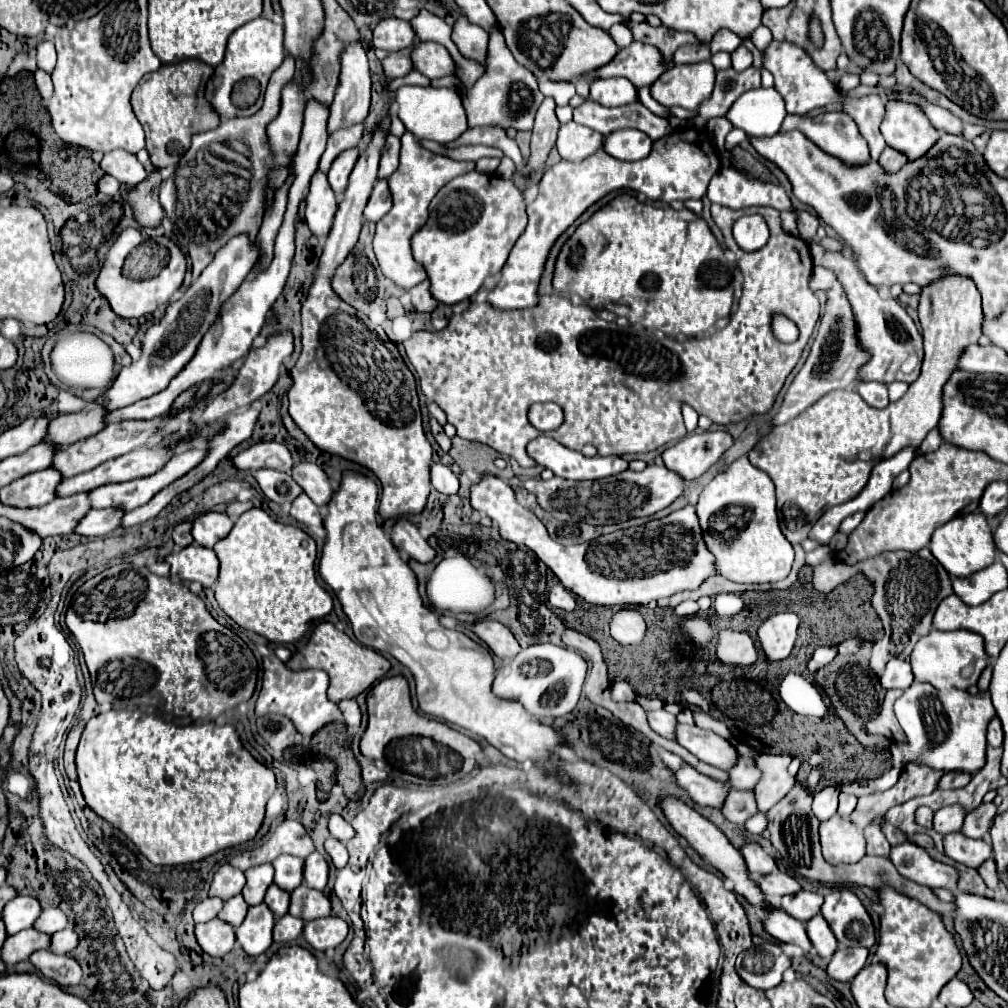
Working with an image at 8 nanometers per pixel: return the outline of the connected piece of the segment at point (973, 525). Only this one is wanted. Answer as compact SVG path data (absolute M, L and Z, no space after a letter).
M971 512L971 514L961 514L947 524L939 526L929 542L931 554L941 562L941 566L953 576L953 578L965 578L989 564L995 562L995 546L993 546L993 536L991 536L991 526L985 514L981 512Z

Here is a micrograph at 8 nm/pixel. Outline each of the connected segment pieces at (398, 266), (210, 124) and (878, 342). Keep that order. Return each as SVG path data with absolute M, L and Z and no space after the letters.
M405 132L401 136L401 164L389 178L389 190L393 196L393 208L387 216L383 216L377 224L377 232L373 238L373 248L377 262L381 266L381 272L393 280L401 288L413 288L419 282L427 280L425 268L413 258L411 254L411 238L417 230L421 230L421 224L427 222L427 208L429 202L435 198L435 194L455 176L471 172L475 168L475 162L457 162L453 158L429 152L421 148L413 134Z
M183 60L177 64L163 64L135 88L131 96L131 106L147 134L145 148L155 168L177 164L187 152L193 134L213 130L219 124L219 114L213 112L213 106L205 98L205 84L211 74L213 68L205 62Z
M811 244L810 254L814 266L823 266L831 268L837 274L837 280L843 284L845 294L849 298L849 304L853 308L853 316L857 322L857 342L859 346L871 356L861 368L859 368L859 382L883 382L883 384L891 384L891 382L915 382L921 370L921 362L915 366L915 370L911 370L909 374L901 372L901 364L905 360L909 360L911 356L917 360L923 360L923 336L919 334L915 322L911 320L911 316L905 312L905 308L901 304L897 304L893 298L881 298L877 294L877 290L861 276L857 264L853 258L843 258L843 254L839 252L831 252L823 250L817 244Z

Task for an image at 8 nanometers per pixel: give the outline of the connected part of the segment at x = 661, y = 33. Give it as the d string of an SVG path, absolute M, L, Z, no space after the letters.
M647 22L643 24L631 24L631 32L633 32L633 40L637 42L645 42L645 44L651 44L655 48L659 48L661 56L663 56L663 64L669 64L673 60L673 54L675 50L683 44L701 44L697 40L695 34L689 34L689 32L673 32L665 26L659 26L659 28L653 28L649 26Z

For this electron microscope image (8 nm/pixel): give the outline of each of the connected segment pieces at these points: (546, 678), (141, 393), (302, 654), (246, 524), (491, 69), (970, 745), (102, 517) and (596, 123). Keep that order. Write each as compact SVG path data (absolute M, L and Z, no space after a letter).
M533 644L515 656L507 672L497 672L493 682L493 694L499 698L521 702L535 718L557 718L569 714L575 708L585 672L587 662L575 650L555 644Z
M237 234L225 246L221 246L213 262L185 290L185 294L177 302L169 304L165 318L147 330L141 358L119 372L119 376L115 378L107 394L101 398L101 402L105 402L109 410L117 410L165 390L167 384L189 364L203 334L217 318L221 304L239 288L239 284L243 282L255 260L257 260L257 240L251 240L249 234Z
M321 622L313 630L309 642L299 652L295 652L293 658L287 662L287 668L299 668L299 670L319 668L319 670L325 670L329 674L327 696L331 702L339 704L341 700L357 698L375 680L383 678L389 672L389 662L381 654L377 654L375 650L353 642L345 632L337 630L331 622Z
M253 508L241 514L233 526L233 530L213 546L219 562L219 582L215 586L215 598L221 610L235 620L239 626L265 636L273 644L289 644L299 642L319 620L323 620L333 610L331 594L317 582L315 576L315 560L317 546L315 540L305 534L301 528L287 526L272 519L265 510Z
M491 32L485 74L463 96L463 106L467 112L469 128L499 124L503 128L513 126L517 130L531 130L535 112L537 112L539 104L543 102L543 98L545 96L539 92L537 78L533 76L533 72L529 72L525 66L521 66L513 58L501 32Z
M913 680L895 702L895 716L905 732L905 742L891 748L895 768L901 770L909 762L917 762L935 772L965 772L973 776L985 766L985 730L995 716L989 690L977 694L969 694L967 690L937 690L929 682Z
M91 510L77 524L75 532L81 536L105 536L121 526L121 510Z
M585 100L579 108L575 108L573 120L603 136L609 136L611 132L621 128L635 128L649 134L651 140L657 140L673 132L673 128L665 118L655 116L641 102L633 102L629 106L619 106L619 108L607 108L593 100Z

